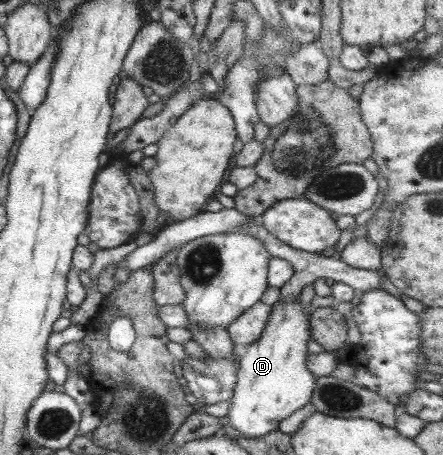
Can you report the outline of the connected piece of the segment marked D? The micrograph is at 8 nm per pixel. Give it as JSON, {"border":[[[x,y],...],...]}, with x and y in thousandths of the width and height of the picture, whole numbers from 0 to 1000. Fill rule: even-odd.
{"border":[[[673,653],[641,664],[621,664],[614,670],[612,688],[603,699],[589,741],[551,763],[535,789],[535,800],[540,802],[537,840],[530,848],[526,875],[519,879],[521,895],[512,912],[517,934],[546,949],[553,963],[589,960],[607,949],[625,947],[634,925],[702,884],[716,826],[702,820],[693,807],[693,791],[700,778],[693,769],[693,754],[704,747],[704,723],[700,716],[700,690],[691,690],[684,684],[686,679]]]}

